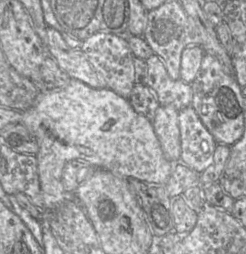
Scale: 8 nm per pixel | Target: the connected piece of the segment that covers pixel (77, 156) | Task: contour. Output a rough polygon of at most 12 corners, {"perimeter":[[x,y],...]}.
{"perimeter":[[71,79],[20,123],[39,145],[47,210],[80,160],[164,185],[151,121],[111,89]]}

